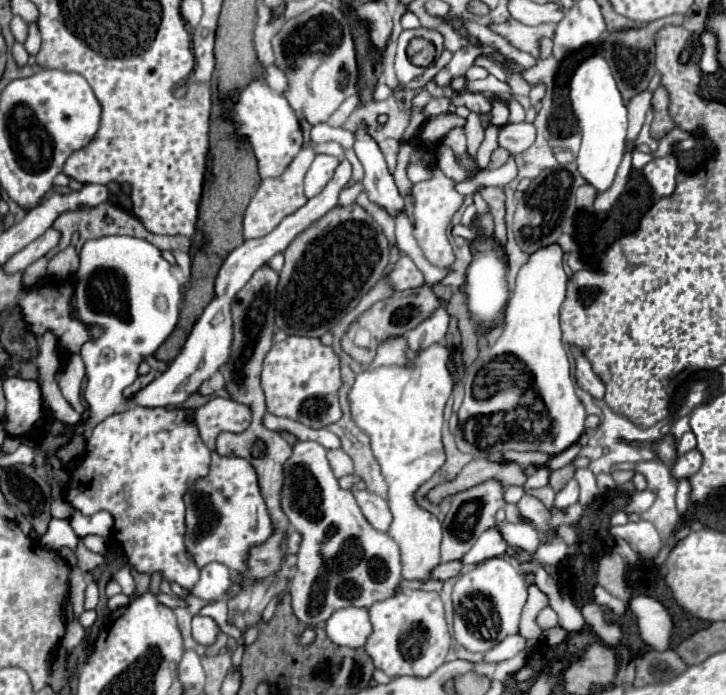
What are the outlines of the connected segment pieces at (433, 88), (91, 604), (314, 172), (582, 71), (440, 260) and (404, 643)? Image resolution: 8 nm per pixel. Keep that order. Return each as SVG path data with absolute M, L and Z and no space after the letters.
M433 79L431 81L428 81L426 84L427 90L431 93L433 97L448 97L452 98L453 96L457 96L458 93L456 93L453 89L450 88L443 88L439 87L433 82Z
M91 582L91 584L87 586L87 592L85 592L85 608L87 608L87 610L95 608L95 606L97 606L97 600L99 600L99 590L97 590L97 584Z
M317 154L307 176L305 176L305 196L313 198L317 196L325 184L329 182L329 178L333 176L333 170L337 168L339 158L335 156L327 156L327 154Z
M593 54L577 66L569 82L569 98L583 136L581 150L577 154L577 168L579 174L587 180L587 184L591 184L597 190L597 194L601 194L609 190L615 180L615 172L625 152L627 134L627 108L623 106L623 98L617 90L615 78L605 58Z
M437 166L433 168L433 178L431 180L413 184L413 194L415 194L415 226L413 226L413 236L419 242L425 258L431 264L437 264L439 268L447 268L455 260L451 242L447 238L447 228L451 226L449 224L451 216L461 206L463 196L457 194L453 186L455 186L455 182L445 178Z
M401 590L399 594L375 602L369 608L373 634L365 644L365 652L371 656L375 668L387 676L419 676L433 674L447 656L449 632L445 624L443 602L437 592L427 590Z

